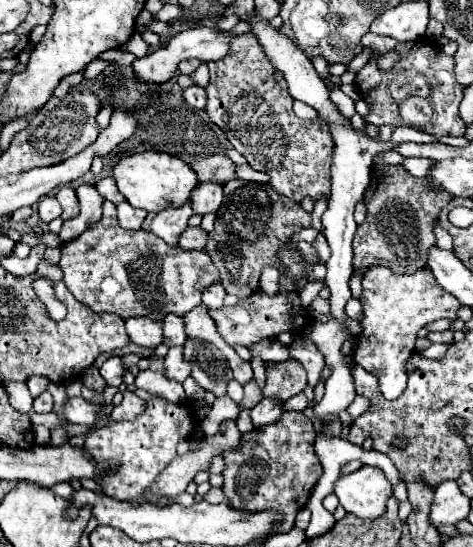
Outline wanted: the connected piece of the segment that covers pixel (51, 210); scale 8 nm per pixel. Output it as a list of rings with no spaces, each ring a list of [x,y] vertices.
[[[46,195],[46,197],[40,199],[40,203],[38,203],[38,213],[40,213],[40,219],[42,219],[44,223],[50,223],[52,219],[60,217],[62,207],[60,207],[60,203],[56,201],[54,195]]]

